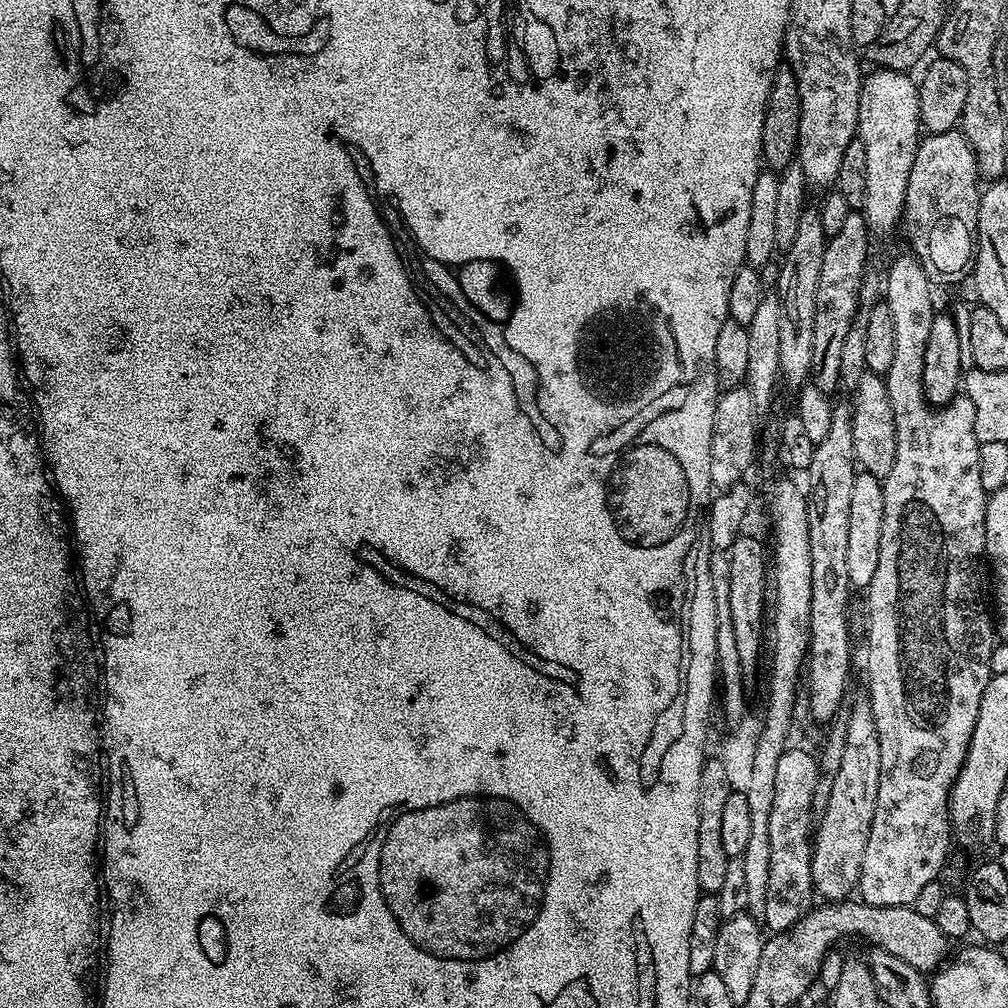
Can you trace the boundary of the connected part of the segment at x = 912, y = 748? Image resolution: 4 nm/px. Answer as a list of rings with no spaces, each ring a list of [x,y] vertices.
[[[900,256],[888,268],[886,283],[882,288],[883,299],[890,306],[890,315],[894,318],[894,359],[890,370],[884,376],[886,390],[890,394],[890,410],[894,410],[894,430],[898,450],[894,453],[894,467],[888,476],[883,477],[884,517],[882,518],[882,542],[878,546],[878,567],[874,578],[866,590],[868,596],[868,689],[866,695],[872,701],[874,726],[878,726],[878,746],[882,750],[882,770],[878,782],[878,806],[874,806],[874,822],[870,826],[870,842],[866,842],[866,854],[862,854],[862,870],[858,896],[870,906],[912,906],[918,894],[930,882],[941,875],[944,863],[948,860],[948,843],[954,840],[954,829],[948,818],[948,799],[960,768],[964,765],[966,750],[974,734],[974,722],[978,720],[978,706],[986,686],[994,675],[991,668],[991,656],[994,647],[994,620],[984,609],[984,600],[980,597],[980,580],[976,577],[976,563],[984,556],[986,538],[986,506],[988,496],[982,486],[981,471],[978,468],[980,443],[974,434],[974,402],[963,394],[957,394],[949,404],[933,406],[929,404],[922,390],[922,358],[926,355],[926,341],[930,326],[938,314],[938,308],[932,305],[933,281],[926,270],[916,261],[915,256]]]

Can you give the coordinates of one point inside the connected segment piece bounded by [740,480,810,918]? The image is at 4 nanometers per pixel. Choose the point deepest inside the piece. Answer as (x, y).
(788, 630)

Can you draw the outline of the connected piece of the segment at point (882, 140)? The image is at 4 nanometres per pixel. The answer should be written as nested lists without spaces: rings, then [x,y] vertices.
[[[876,68],[865,75],[860,82],[860,97],[858,98],[858,139],[866,146],[866,198],[862,215],[868,235],[873,241],[884,240],[892,231],[897,231],[904,215],[906,202],[906,182],[910,182],[910,166],[914,166],[914,154],[922,139],[920,122],[920,90],[915,79],[911,80],[908,72],[895,72],[889,68]]]

